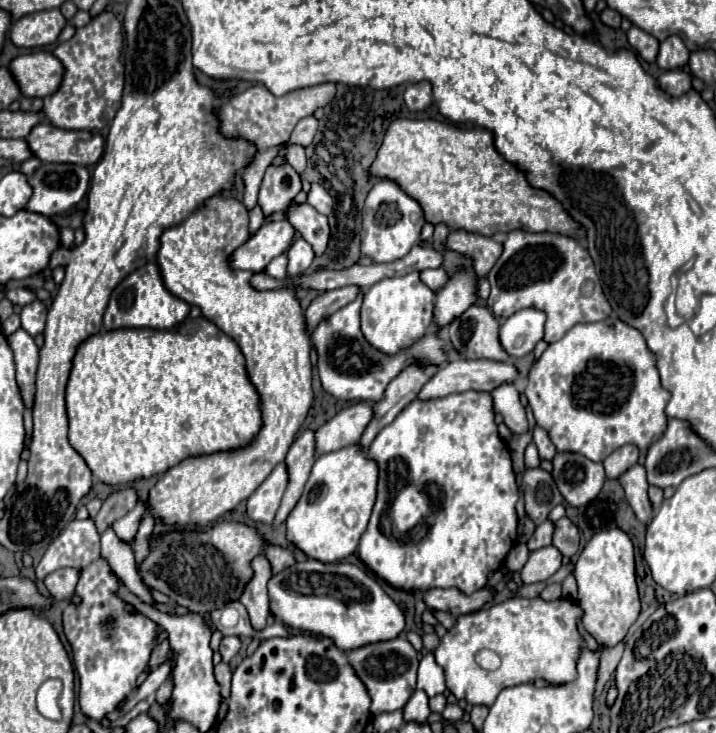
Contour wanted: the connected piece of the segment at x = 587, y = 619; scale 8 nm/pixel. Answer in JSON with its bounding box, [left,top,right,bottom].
[572,528,640,648]

